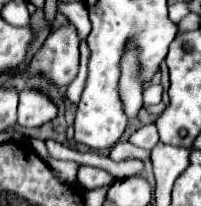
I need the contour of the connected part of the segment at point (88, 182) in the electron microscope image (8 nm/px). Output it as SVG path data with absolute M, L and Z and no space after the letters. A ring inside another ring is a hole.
M79 166L79 170L77 170L77 182L79 182L79 186L83 186L83 188L87 188L87 190L93 190L93 188L111 184L113 178L111 178L105 170L101 170L101 168Z

